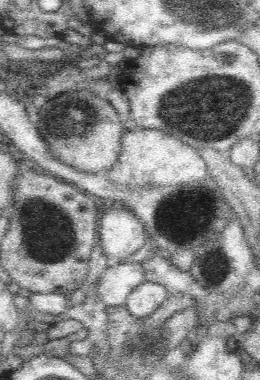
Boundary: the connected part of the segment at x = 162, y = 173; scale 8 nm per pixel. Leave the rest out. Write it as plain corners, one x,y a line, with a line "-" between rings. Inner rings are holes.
129,129
121,141
121,157
119,163
107,171
107,179
121,189
145,189
145,187
175,187
187,183
199,183
205,179
205,161
201,159
201,151
195,151
187,143
165,135
155,129

